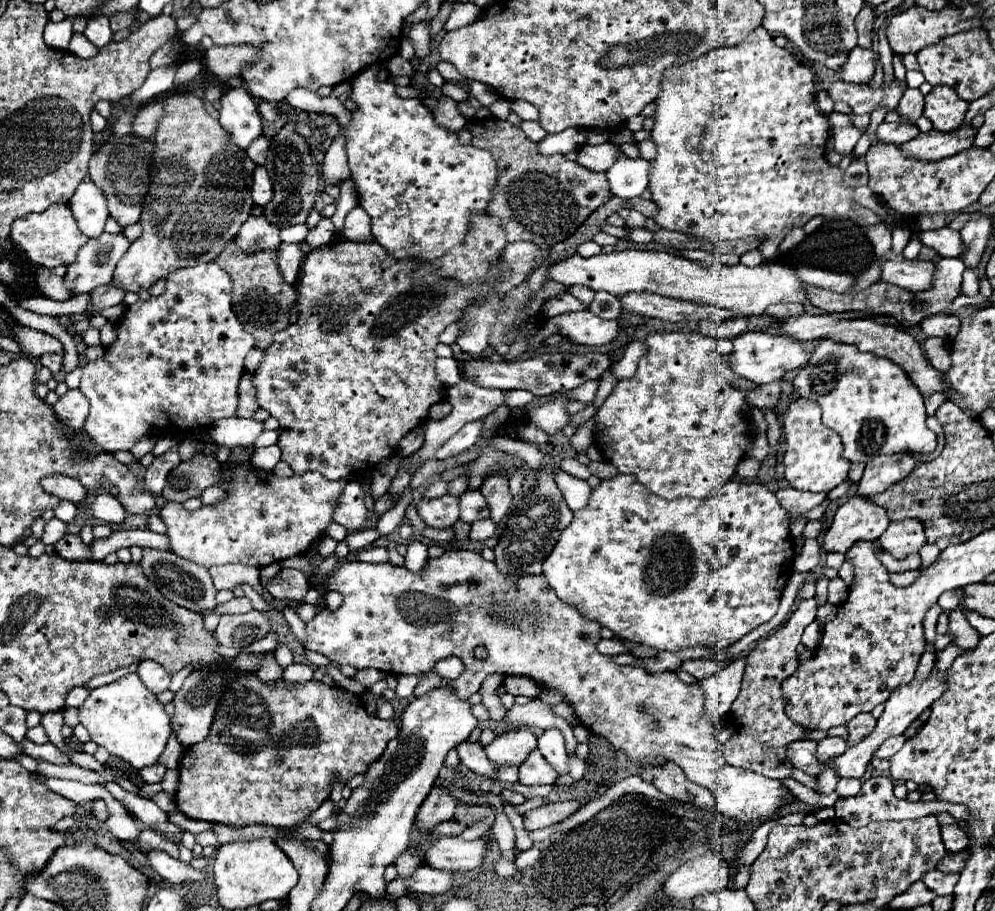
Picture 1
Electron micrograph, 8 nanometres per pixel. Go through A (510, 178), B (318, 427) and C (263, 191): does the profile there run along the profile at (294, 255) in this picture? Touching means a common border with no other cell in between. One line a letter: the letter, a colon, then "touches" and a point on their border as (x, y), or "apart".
A: apart
B: touches (300, 270)
C: apart

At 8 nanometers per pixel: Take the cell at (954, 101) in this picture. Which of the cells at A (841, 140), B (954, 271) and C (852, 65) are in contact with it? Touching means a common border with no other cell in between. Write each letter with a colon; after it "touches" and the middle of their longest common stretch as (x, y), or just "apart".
A: apart
B: apart
C: apart

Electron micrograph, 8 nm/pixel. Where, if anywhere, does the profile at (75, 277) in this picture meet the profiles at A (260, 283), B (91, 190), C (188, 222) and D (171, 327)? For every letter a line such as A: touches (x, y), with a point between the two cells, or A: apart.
A: apart
B: touches (96, 237)
C: touches (118, 261)
D: apart

